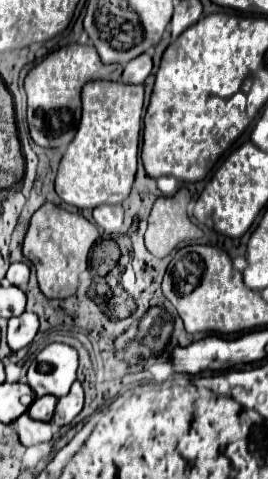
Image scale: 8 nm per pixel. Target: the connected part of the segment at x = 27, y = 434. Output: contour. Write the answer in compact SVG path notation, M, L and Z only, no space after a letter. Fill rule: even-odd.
M26 413L16 419L16 429L18 429L22 445L26 447L36 443L46 443L52 439L52 425L48 421L30 419Z

